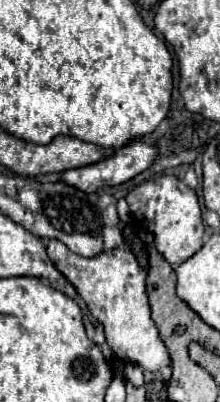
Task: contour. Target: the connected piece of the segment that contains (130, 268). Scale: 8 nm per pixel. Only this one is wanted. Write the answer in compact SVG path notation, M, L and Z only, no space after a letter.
M51 238L47 240L47 252L55 268L75 286L77 294L85 300L89 312L103 324L107 344L121 360L129 360L133 364L137 362L143 370L149 372L157 372L169 366L169 352L159 338L155 322L151 320L146 292L147 272L137 264L129 248L113 248L85 258L71 252L63 242Z

